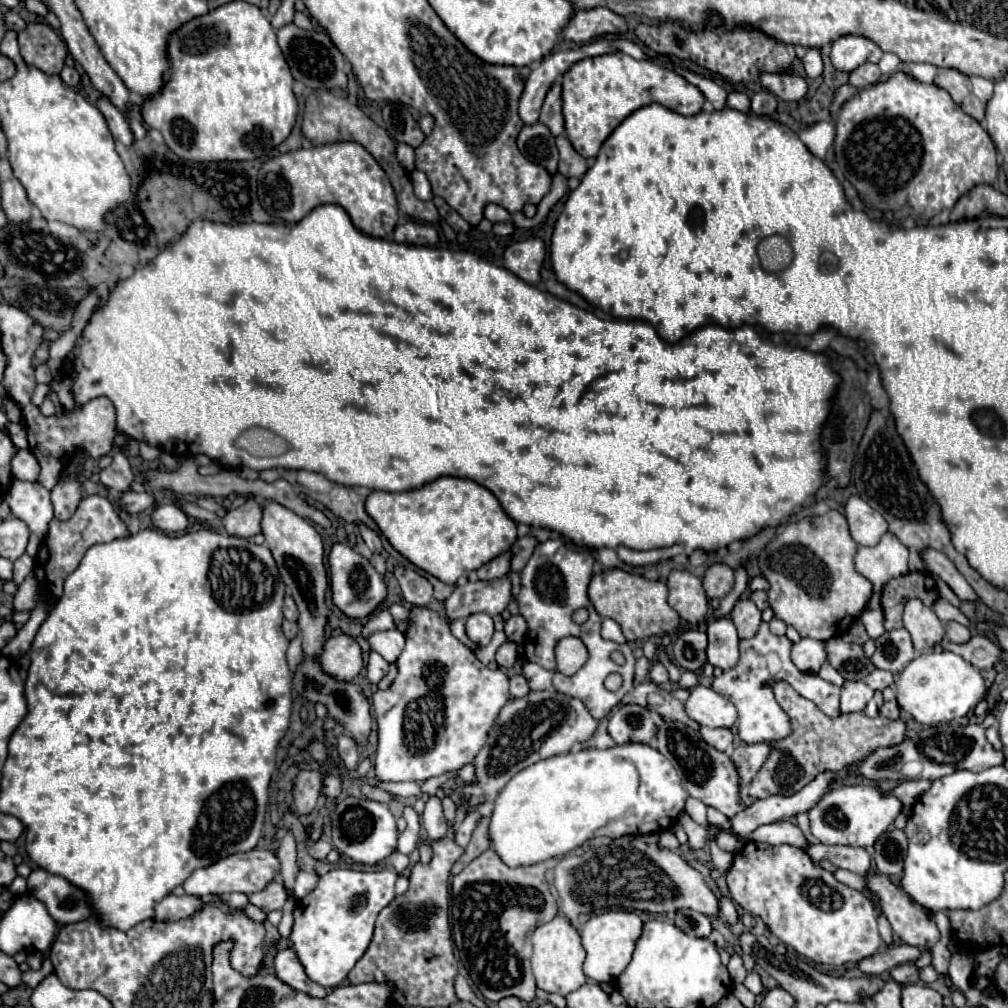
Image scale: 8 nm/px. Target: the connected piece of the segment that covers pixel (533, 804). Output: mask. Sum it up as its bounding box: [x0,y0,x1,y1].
[489,742,687,866]

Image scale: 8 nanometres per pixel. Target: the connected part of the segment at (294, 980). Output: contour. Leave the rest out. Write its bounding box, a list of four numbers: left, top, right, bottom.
[275,950,327,998]

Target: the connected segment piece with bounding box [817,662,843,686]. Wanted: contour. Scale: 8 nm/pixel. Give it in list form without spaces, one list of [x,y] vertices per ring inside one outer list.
[[[823,662],[823,668],[817,672],[817,676],[823,678],[823,680],[827,680],[827,682],[831,682],[831,684],[835,684],[835,686],[841,686],[843,684],[841,674],[835,668],[831,668],[829,662]]]

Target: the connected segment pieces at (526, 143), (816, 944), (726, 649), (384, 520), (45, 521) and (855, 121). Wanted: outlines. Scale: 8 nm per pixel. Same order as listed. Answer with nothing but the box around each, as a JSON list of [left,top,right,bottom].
[[517,122,559,174],[727,842,883,966],[707,618,739,670],[365,476,517,584],[5,480,53,540],[835,72,997,218]]

